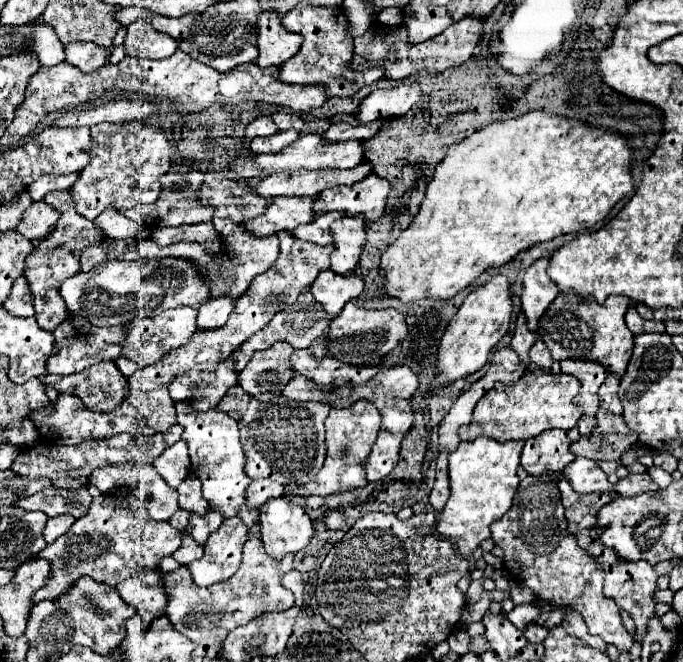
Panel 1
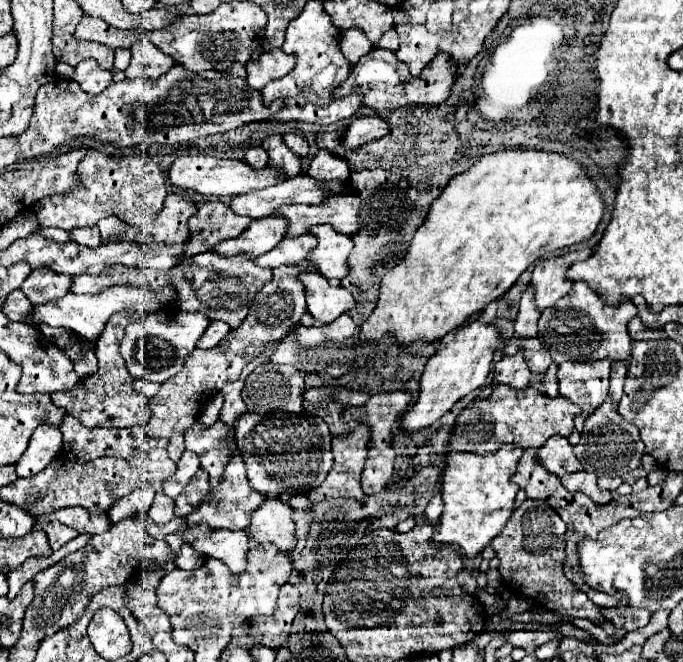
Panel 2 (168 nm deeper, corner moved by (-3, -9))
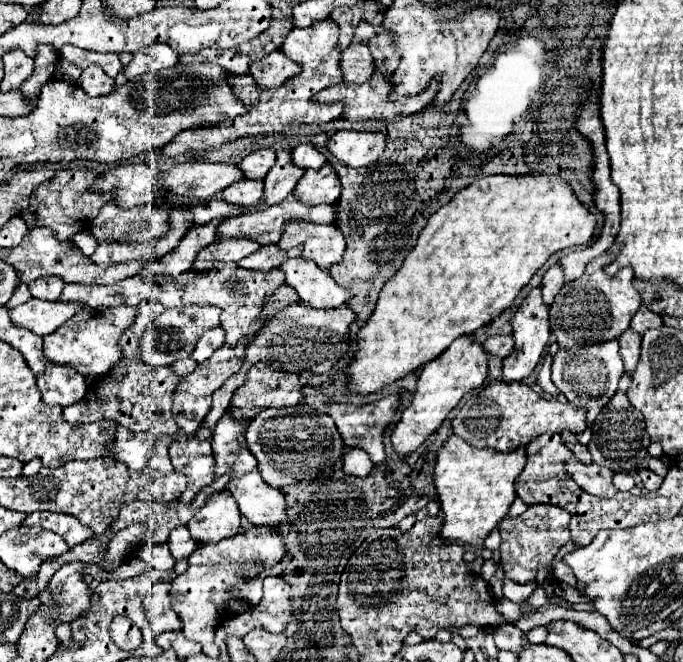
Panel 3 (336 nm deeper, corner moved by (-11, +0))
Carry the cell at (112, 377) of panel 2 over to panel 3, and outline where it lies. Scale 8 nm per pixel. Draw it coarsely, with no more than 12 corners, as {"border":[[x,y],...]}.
{"border":[[138,304],[120,336],[124,360],[90,382],[68,422],[114,420],[174,434],[170,366],[138,356],[146,326],[164,310]]}

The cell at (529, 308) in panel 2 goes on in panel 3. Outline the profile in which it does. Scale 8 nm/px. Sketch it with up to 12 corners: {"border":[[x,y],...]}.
{"border":[[550,266],[540,284],[542,300],[552,304],[564,284],[560,266]]}

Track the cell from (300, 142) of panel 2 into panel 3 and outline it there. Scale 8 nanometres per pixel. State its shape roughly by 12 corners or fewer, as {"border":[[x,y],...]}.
{"border":[[302,142],[292,150],[300,168],[322,168],[326,158],[314,144]]}

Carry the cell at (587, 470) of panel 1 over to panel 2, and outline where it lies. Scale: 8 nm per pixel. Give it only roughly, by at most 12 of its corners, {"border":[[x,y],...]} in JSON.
{"border":[[586,471],[562,477],[570,493],[584,493],[594,503],[612,501],[610,491],[596,485],[598,477]]}

